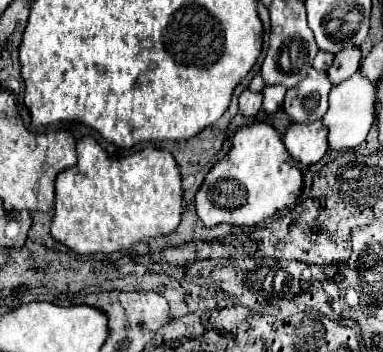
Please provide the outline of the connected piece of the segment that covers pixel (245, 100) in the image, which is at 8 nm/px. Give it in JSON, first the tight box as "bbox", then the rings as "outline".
{"bbox":[240,89,262,115],"outline":[[[246,89],[240,95],[240,113],[244,115],[256,115],[262,107],[262,91],[250,91]]]}

